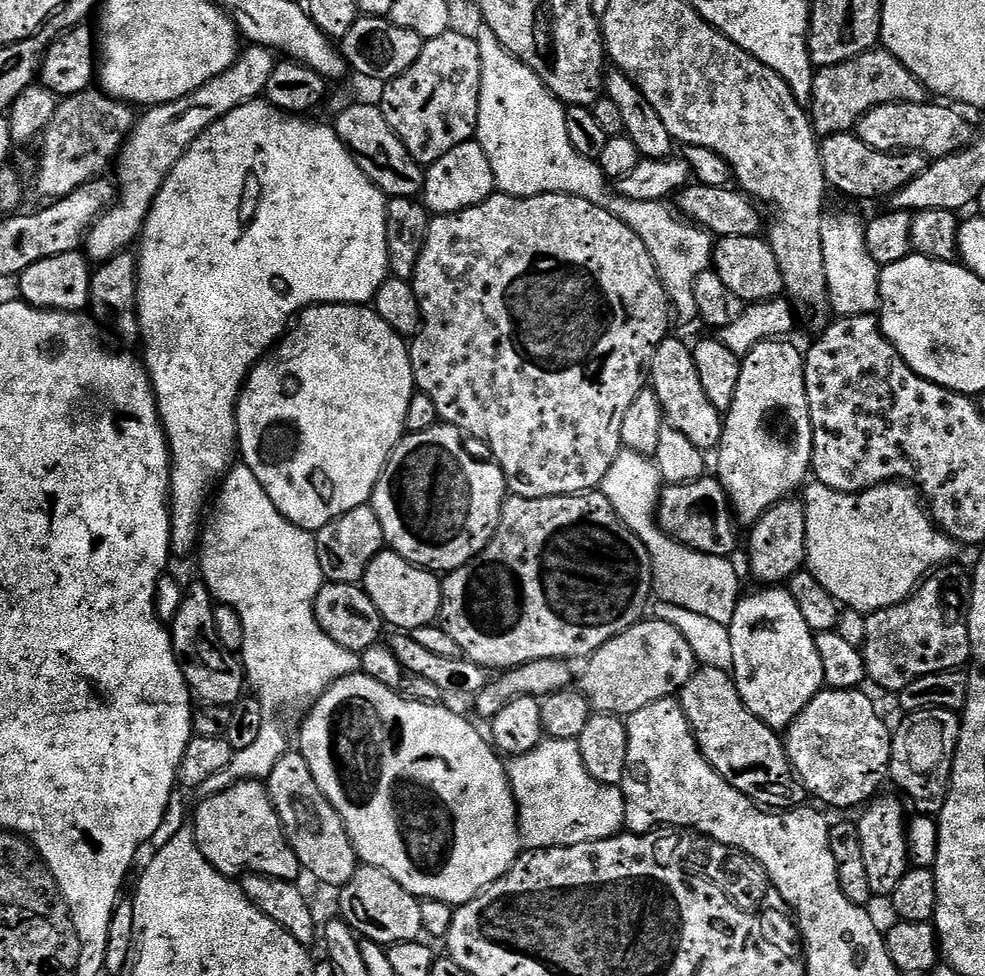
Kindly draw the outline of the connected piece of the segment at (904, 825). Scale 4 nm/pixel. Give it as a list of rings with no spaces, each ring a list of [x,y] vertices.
[[[896,800],[871,801],[859,813],[860,820],[855,821],[858,838],[862,842],[862,859],[866,865],[866,875],[870,881],[870,890],[873,897],[891,897],[892,891],[902,882],[910,867],[908,851],[909,817],[904,817],[904,808]]]

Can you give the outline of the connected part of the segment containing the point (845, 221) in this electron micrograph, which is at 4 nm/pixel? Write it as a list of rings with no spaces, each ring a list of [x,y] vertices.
[[[840,212],[837,216],[825,215],[822,222],[822,258],[826,262],[826,286],[828,287],[828,303],[837,317],[871,316],[880,310],[880,269],[881,265],[870,258],[866,250],[864,224],[856,216],[848,212]]]

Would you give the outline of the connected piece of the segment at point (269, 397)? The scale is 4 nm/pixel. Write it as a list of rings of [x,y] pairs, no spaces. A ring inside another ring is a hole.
[[[314,304],[305,308],[294,323],[284,333],[276,347],[259,360],[248,375],[248,380],[240,392],[240,400],[236,403],[236,439],[238,452],[243,463],[262,482],[266,494],[270,494],[270,502],[278,506],[278,510],[291,524],[299,528],[318,530],[326,526],[334,518],[346,514],[355,508],[365,507],[372,499],[372,492],[376,489],[378,478],[386,466],[386,462],[392,457],[392,452],[399,446],[406,435],[404,423],[406,422],[406,410],[410,407],[410,398],[417,391],[416,379],[412,373],[412,363],[408,357],[409,345],[405,337],[399,336],[376,312],[375,307],[363,304]]]

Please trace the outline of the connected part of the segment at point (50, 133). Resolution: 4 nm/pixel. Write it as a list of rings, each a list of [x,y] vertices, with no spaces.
[[[89,90],[82,94],[63,97],[57,103],[54,110],[54,118],[50,118],[50,126],[46,126],[39,137],[40,144],[40,169],[36,172],[36,188],[48,198],[63,198],[69,196],[74,190],[78,190],[83,184],[103,177],[104,172],[113,167],[114,161],[120,154],[120,148],[124,140],[132,132],[132,125],[136,123],[138,116],[129,105],[122,100],[116,100],[113,96],[107,96],[99,90]]]

